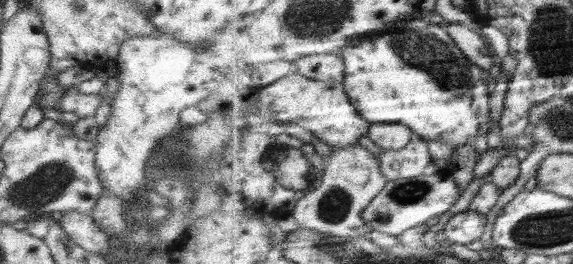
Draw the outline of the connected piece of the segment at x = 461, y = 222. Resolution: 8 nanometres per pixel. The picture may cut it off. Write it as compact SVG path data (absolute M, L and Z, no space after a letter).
M468 209L460 212L450 219L445 229L448 238L458 244L468 245L472 241L478 241L488 225L486 214Z

